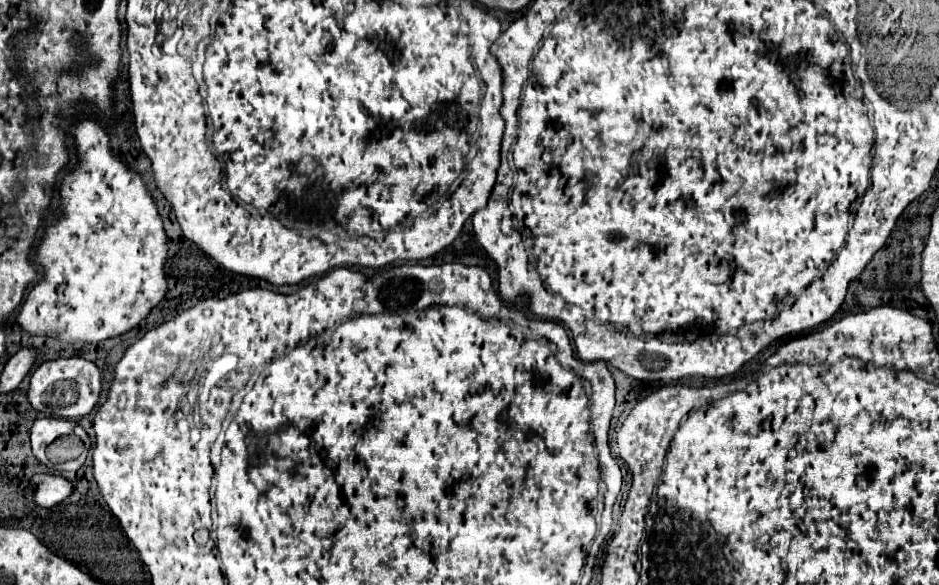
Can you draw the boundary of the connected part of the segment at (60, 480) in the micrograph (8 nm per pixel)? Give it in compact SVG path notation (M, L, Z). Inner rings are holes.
M36 474L32 478L32 484L36 486L34 502L42 508L52 508L52 506L64 502L74 492L72 482L66 480L64 476L56 476L56 474Z

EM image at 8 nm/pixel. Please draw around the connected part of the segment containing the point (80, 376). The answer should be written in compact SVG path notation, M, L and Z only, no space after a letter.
M72 356L72 358L58 358L40 364L32 374L28 400L36 410L44 414L76 420L94 410L94 406L100 400L100 392L102 392L102 370L94 362L82 356Z

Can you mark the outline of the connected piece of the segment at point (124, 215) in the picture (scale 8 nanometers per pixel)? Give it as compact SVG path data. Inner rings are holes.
M84 116L72 128L78 148L78 166L66 174L60 186L60 202L64 216L52 222L38 248L38 264L44 266L44 280L30 290L16 322L30 334L54 336L64 342L100 342L134 328L166 294L164 280L166 262L166 232L158 216L156 204L148 194L140 176L122 166L122 160L112 154L108 134L94 116Z

